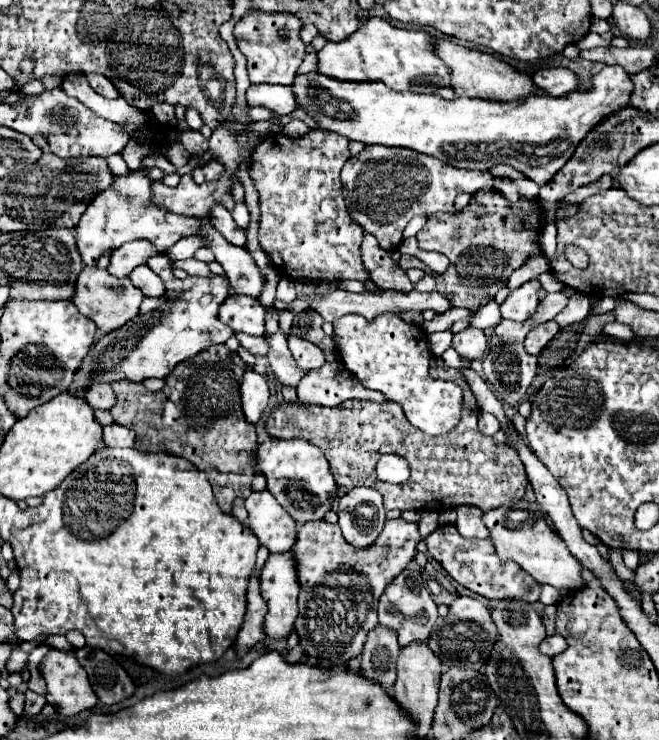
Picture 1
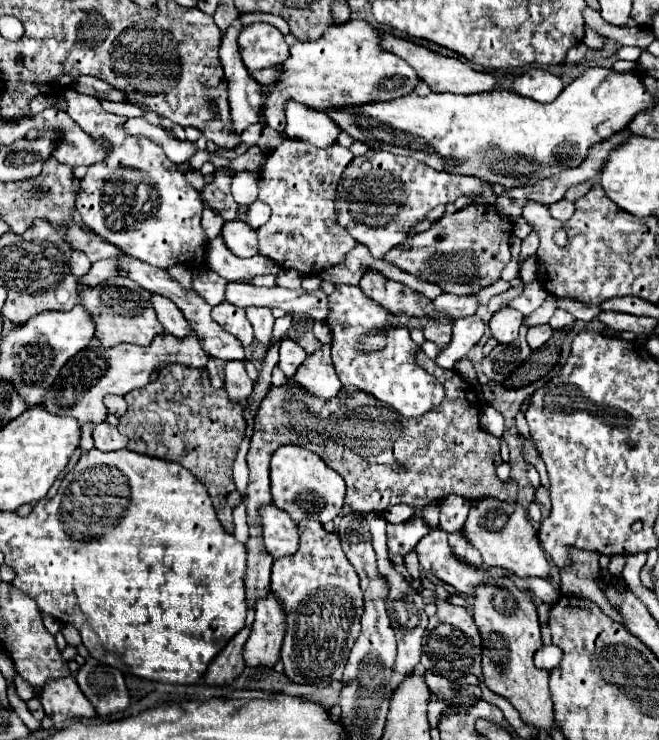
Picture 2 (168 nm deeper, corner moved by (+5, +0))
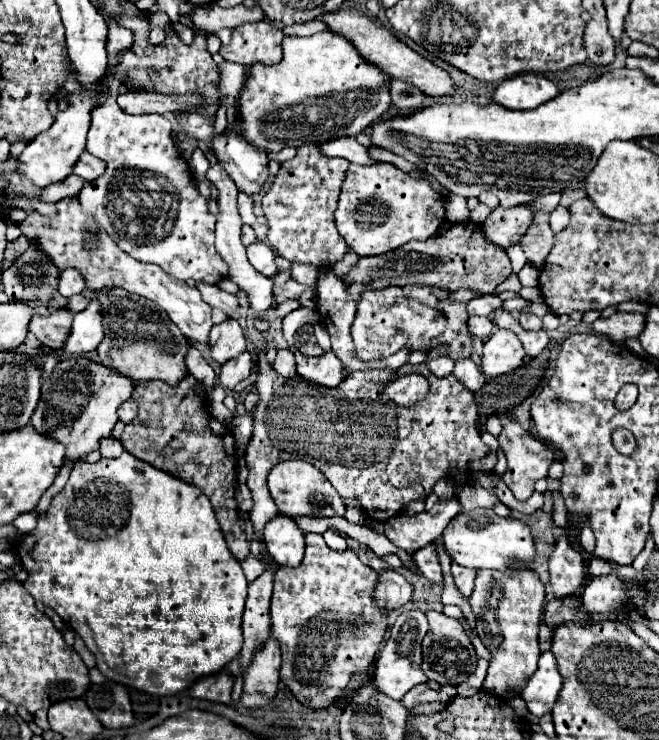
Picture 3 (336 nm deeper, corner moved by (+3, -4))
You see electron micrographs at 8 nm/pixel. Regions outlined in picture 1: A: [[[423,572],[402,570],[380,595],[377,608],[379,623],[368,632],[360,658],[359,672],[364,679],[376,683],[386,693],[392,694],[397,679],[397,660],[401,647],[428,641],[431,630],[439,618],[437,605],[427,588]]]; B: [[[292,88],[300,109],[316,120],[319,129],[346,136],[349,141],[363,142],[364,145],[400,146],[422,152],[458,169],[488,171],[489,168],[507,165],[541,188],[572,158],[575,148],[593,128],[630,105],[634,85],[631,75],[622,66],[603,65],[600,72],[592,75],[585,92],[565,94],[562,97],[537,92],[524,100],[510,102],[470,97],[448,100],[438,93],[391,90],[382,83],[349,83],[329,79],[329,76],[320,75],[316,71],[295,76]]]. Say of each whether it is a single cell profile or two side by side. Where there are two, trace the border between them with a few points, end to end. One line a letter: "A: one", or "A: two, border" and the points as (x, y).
A: two, border (378, 623), (392, 627), (395, 630), (400, 647)
B: one

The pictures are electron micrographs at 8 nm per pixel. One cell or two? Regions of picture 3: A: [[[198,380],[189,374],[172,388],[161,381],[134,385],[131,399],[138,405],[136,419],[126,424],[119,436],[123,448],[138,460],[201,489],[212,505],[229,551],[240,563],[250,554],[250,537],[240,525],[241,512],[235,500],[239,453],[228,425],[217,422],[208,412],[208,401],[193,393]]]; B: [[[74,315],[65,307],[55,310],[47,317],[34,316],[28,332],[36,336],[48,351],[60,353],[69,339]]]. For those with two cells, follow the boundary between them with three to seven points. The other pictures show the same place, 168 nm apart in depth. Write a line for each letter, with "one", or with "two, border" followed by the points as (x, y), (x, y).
A: one
B: one

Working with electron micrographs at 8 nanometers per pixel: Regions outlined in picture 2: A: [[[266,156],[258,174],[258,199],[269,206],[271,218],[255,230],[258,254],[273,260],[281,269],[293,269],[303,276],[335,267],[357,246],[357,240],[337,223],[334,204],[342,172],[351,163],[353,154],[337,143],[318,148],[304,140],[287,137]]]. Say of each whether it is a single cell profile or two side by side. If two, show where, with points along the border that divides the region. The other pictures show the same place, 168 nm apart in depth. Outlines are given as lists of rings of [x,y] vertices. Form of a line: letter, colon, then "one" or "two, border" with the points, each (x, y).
A: one

